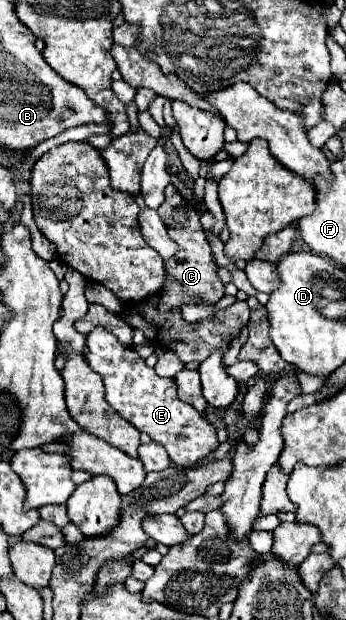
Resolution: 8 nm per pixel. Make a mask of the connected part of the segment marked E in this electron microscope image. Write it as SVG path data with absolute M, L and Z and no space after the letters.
M93 328L93 332L85 336L83 356L87 364L103 378L105 398L117 410L117 414L131 422L139 432L149 434L151 440L159 442L177 466L195 466L219 446L217 432L205 420L205 416L177 398L175 380L157 376L155 370L149 368L131 346L121 344L105 328Z

